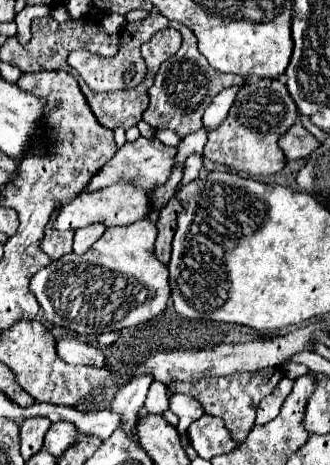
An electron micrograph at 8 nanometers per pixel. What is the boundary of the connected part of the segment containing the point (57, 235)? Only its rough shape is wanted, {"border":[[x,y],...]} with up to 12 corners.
{"border":[[62,206],[54,208],[44,230],[42,252],[50,260],[70,254],[75,232],[54,230],[52,224]]}

